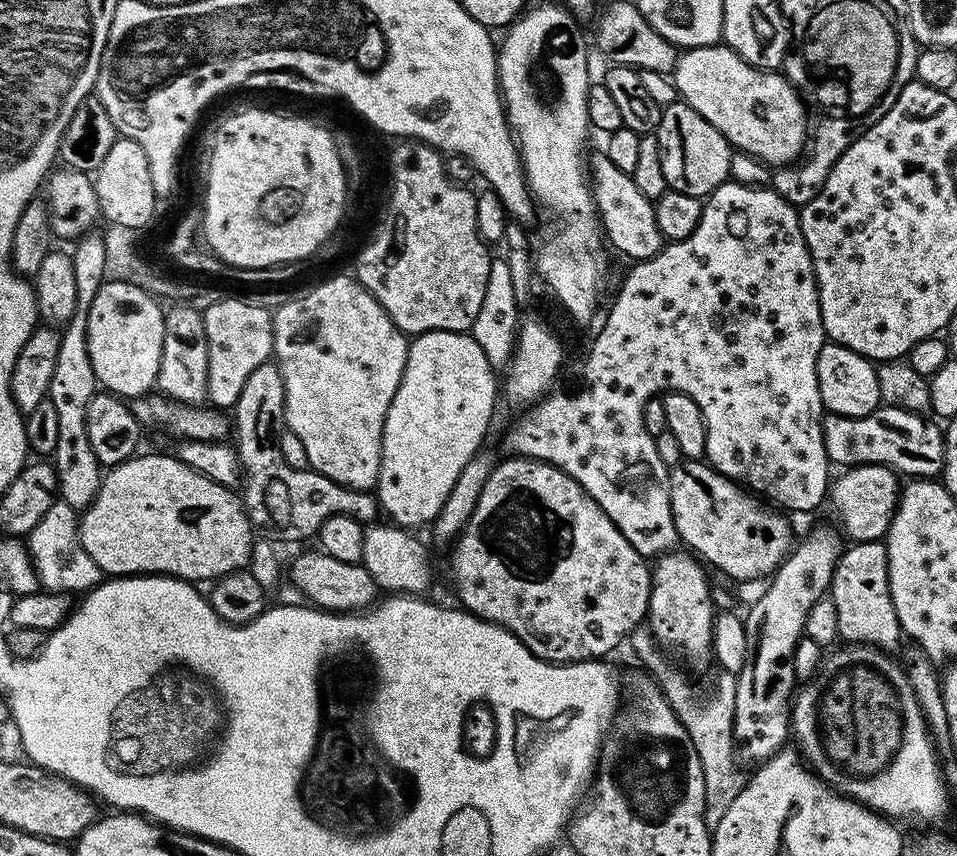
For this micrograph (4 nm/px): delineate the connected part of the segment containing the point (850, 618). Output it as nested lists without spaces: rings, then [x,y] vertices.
[[[861,540],[848,547],[840,553],[830,589],[830,599],[838,612],[839,635],[854,644],[871,644],[881,650],[899,649],[902,633],[890,598],[888,545],[878,540]]]

